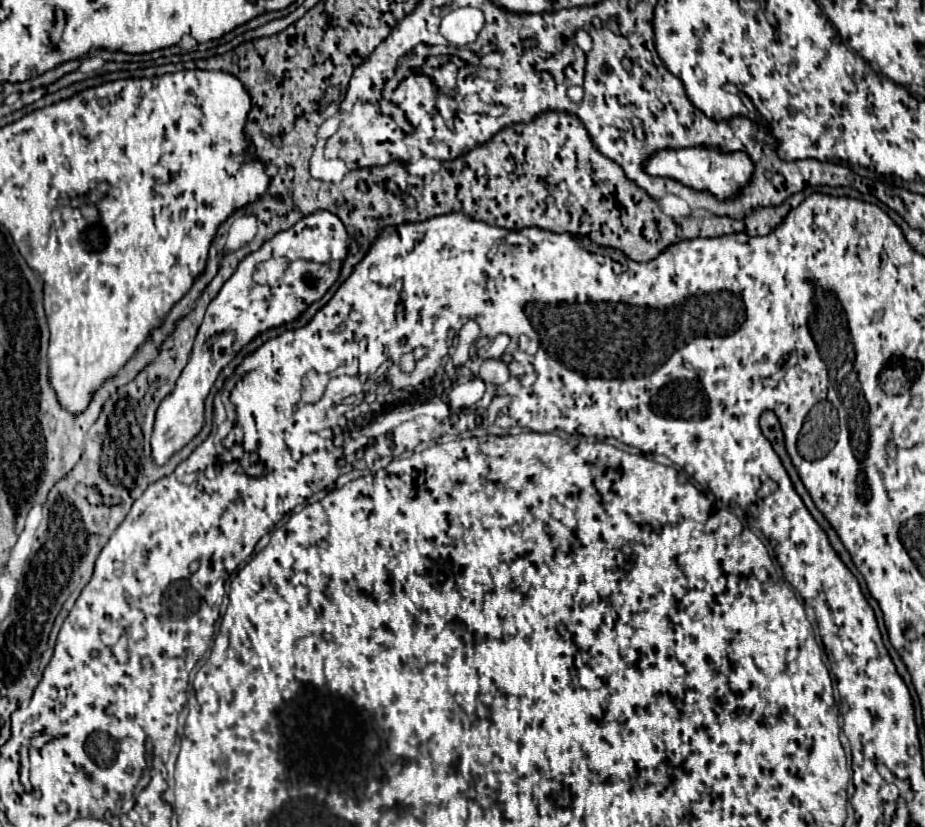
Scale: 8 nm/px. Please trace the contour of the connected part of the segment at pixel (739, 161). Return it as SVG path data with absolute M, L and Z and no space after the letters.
M682 148L682 150L662 150L656 152L646 162L646 172L652 176L666 176L674 178L690 188L696 190L708 190L718 198L730 198L736 194L736 190L744 184L748 184L752 176L752 162L744 152L734 154L720 154L710 148Z

